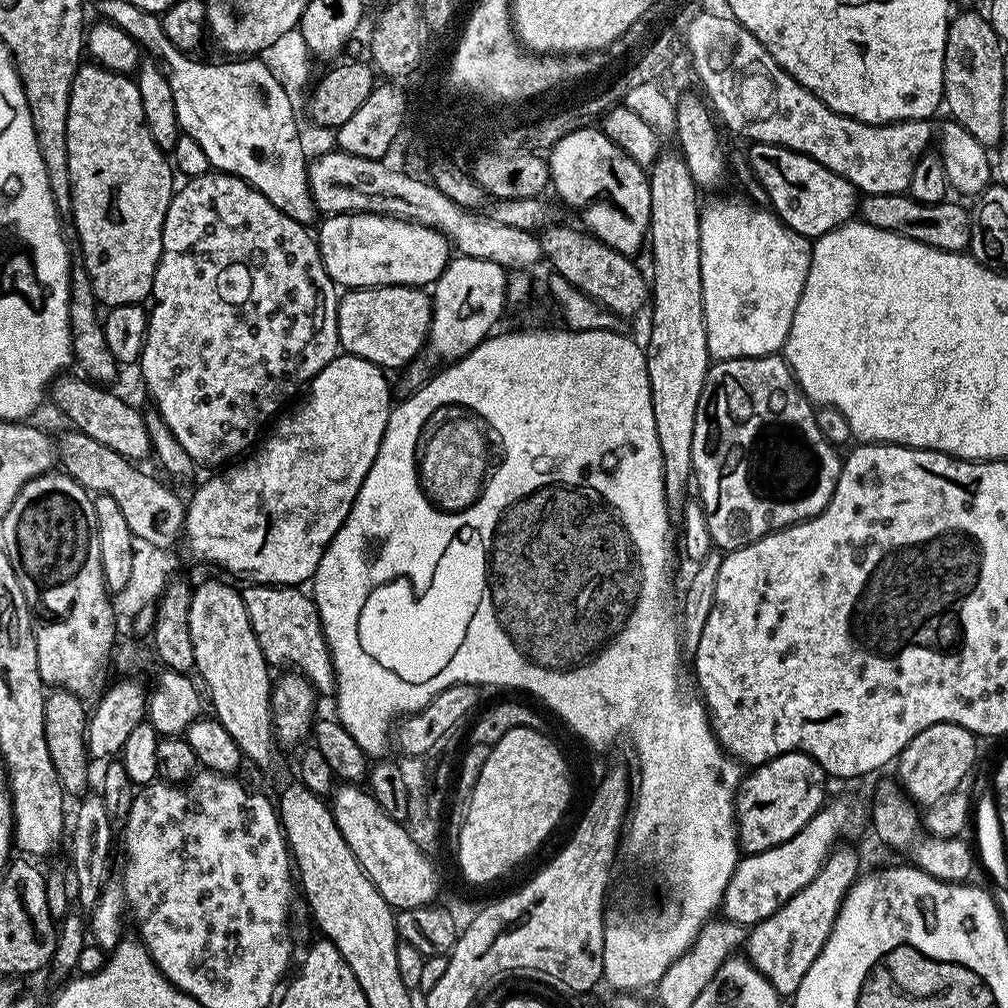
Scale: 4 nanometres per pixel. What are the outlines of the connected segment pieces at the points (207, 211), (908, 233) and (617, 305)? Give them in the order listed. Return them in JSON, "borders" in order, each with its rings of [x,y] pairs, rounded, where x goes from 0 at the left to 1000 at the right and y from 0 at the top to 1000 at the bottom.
{"borders":[[[[207,169],[204,174],[191,175],[184,178],[182,182],[180,187],[178,184],[174,188],[169,204],[165,208],[165,220],[161,224],[161,252],[153,272],[149,295],[150,301],[153,300],[155,303],[147,310],[147,330],[143,336],[143,346],[137,358],[137,366],[139,365],[139,373],[143,376],[143,385],[151,396],[150,404],[160,413],[188,454],[198,462],[201,460],[222,462],[225,461],[222,460],[225,456],[233,457],[239,450],[245,449],[255,439],[254,432],[257,431],[258,424],[270,412],[273,414],[279,408],[277,405],[285,399],[286,393],[292,392],[301,381],[303,384],[326,359],[333,356],[337,345],[333,314],[335,286],[330,282],[319,260],[317,243],[312,237],[311,231],[309,234],[306,231],[309,229],[303,223],[280,212],[276,204],[268,201],[259,190],[249,187],[243,179],[227,175],[224,171]]],[[[898,191],[859,192],[852,199],[851,212],[856,221],[863,222],[869,227],[883,228],[897,235],[907,236],[917,243],[927,244],[929,247],[956,250],[963,243],[964,226],[961,209],[943,198],[931,202],[915,202]]],[[[549,221],[535,231],[536,249],[539,257],[548,261],[547,269],[557,273],[568,286],[591,298],[612,315],[627,313],[638,306],[640,309],[645,298],[645,282],[640,271],[639,274],[635,271],[634,264],[630,262],[632,259],[601,244],[578,225],[566,226],[556,221]]]]}

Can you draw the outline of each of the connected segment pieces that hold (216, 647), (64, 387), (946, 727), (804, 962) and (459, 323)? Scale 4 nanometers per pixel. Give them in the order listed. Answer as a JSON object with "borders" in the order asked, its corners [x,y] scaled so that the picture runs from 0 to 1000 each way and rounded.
{"borders":[[[[206,575],[189,584],[190,592],[188,599],[188,635],[191,637],[193,666],[198,667],[197,674],[202,674],[201,682],[204,690],[210,693],[212,712],[220,720],[224,720],[224,728],[232,732],[239,747],[246,750],[258,762],[266,762],[274,750],[276,735],[270,721],[270,681],[271,668],[268,666],[266,654],[260,649],[256,641],[256,633],[248,621],[248,613],[244,609],[241,590],[233,587],[226,579],[218,575]]],[[[61,371],[52,378],[50,382],[50,397],[56,400],[56,405],[68,417],[70,424],[77,429],[89,431],[89,435],[93,435],[93,438],[101,438],[101,442],[109,442],[109,446],[113,446],[117,450],[121,450],[125,455],[132,458],[143,458],[148,454],[152,447],[149,433],[146,430],[145,419],[143,418],[143,409],[140,406],[130,405],[125,398],[113,390],[107,389],[106,384],[100,383],[82,372],[67,373],[68,371]]],[[[928,718],[915,724],[892,748],[892,777],[910,799],[929,798],[938,792],[938,788],[949,785],[955,779],[952,777],[968,758],[968,737],[968,727],[949,718]]],[[[837,840],[826,841],[815,863],[808,867],[804,879],[796,879],[784,895],[764,907],[764,911],[745,918],[741,926],[740,950],[765,974],[775,990],[789,989],[796,970],[800,970],[800,962],[808,958],[808,950],[815,946],[819,931],[823,931],[823,923],[827,923],[839,887],[854,868],[852,847]]],[[[449,255],[429,284],[428,327],[416,352],[396,370],[396,394],[414,389],[432,369],[456,357],[487,332],[490,321],[502,307],[503,269],[486,257]]]]}

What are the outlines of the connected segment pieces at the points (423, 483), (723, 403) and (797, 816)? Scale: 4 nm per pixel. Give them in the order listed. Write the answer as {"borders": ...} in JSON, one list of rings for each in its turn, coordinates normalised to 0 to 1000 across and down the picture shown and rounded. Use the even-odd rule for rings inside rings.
{"borders":[[[[442,405],[442,419],[438,421],[429,435],[423,454],[411,460],[411,474],[413,475],[413,485],[417,487],[419,494],[425,499],[427,510],[441,512],[444,516],[450,512],[460,512],[467,504],[472,504],[472,499],[481,497],[484,489],[484,482],[481,480],[466,480],[466,476],[478,474],[478,476],[493,476],[494,470],[501,465],[502,458],[496,456],[496,450],[502,446],[504,437],[500,434],[500,429],[486,427],[485,415],[468,415],[462,413],[460,405]]],[[[773,352],[735,353],[733,357],[711,357],[703,364],[696,395],[692,395],[692,415],[688,415],[687,470],[689,487],[690,484],[694,487],[692,495],[700,510],[700,523],[704,526],[704,534],[711,545],[717,546],[719,549],[727,548],[736,542],[752,538],[761,528],[771,528],[777,524],[795,520],[798,516],[808,514],[812,510],[815,510],[815,506],[819,506],[819,502],[831,482],[835,452],[823,438],[819,438],[819,435],[815,435],[815,427],[812,427],[810,411],[811,406],[806,398],[798,392],[798,388],[794,386],[794,380],[782,366],[781,359]]],[[[781,746],[747,761],[730,783],[730,832],[739,846],[764,843],[792,827],[819,797],[815,760],[799,746]]]]}

